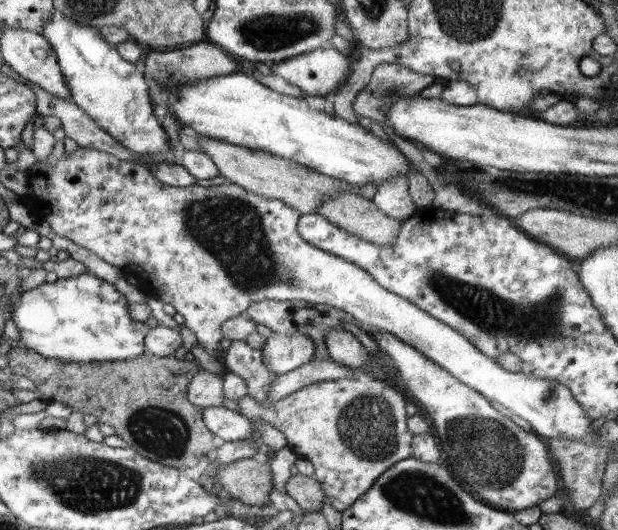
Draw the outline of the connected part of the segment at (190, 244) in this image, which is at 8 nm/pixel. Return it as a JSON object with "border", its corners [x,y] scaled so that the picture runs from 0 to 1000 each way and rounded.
{"border":[[[128,277],[123,287],[112,291],[112,294],[102,291],[99,300],[95,300],[89,311],[79,311],[79,304],[76,302],[60,302],[60,306],[44,321],[44,328],[47,330],[47,340],[44,340],[44,364],[37,370],[29,370],[29,379],[47,396],[47,404],[50,404],[53,411],[63,413],[65,419],[76,417],[78,423],[83,425],[83,430],[95,442],[97,447],[110,449],[121,457],[123,462],[147,472],[149,477],[162,483],[168,492],[173,492],[175,498],[193,508],[209,506],[215,515],[223,515],[227,521],[235,523],[244,536],[244,547],[248,547],[251,555],[256,555],[257,562],[261,562],[265,572],[277,574],[285,589],[293,592],[293,596],[298,596],[299,615],[306,619],[309,626],[317,630],[320,645],[328,649],[328,660],[333,662],[335,668],[341,668],[341,672],[348,668],[346,674],[354,679],[361,674],[362,664],[354,653],[354,645],[362,638],[359,632],[359,611],[379,596],[395,596],[405,574],[429,564],[439,564],[445,568],[497,568],[510,574],[532,575],[566,592],[576,606],[583,608],[584,619],[595,628],[620,625],[621,628],[638,630],[646,642],[673,657],[680,666],[684,666],[691,675],[696,675],[704,683],[704,687],[715,691],[723,702],[749,721],[749,725],[761,728],[765,736],[770,736],[793,757],[801,755],[801,758],[811,760],[832,783],[856,796],[867,821],[872,819],[872,823],[900,828],[943,828],[948,838],[971,836],[971,830],[968,830],[971,800],[953,791],[950,779],[943,775],[943,768],[930,755],[930,751],[927,751],[926,740],[914,726],[893,717],[846,706],[845,702],[817,698],[803,677],[791,675],[786,668],[782,668],[744,626],[723,615],[723,611],[714,608],[710,602],[701,600],[696,592],[691,592],[691,589],[681,585],[676,577],[665,574],[660,566],[642,558],[629,547],[623,547],[618,540],[613,540],[600,519],[594,517],[594,513],[587,511],[581,502],[573,502],[557,487],[532,479],[529,474],[500,460],[484,445],[481,434],[481,421],[484,411],[487,411],[484,400],[450,375],[424,374],[422,368],[409,366],[409,362],[396,358],[392,351],[383,351],[383,347],[379,345],[337,353],[319,347],[312,351],[273,351],[264,347],[261,340],[254,340],[254,336],[251,336],[233,311],[189,300],[186,294],[181,294],[181,291],[157,285],[144,277]]]}

